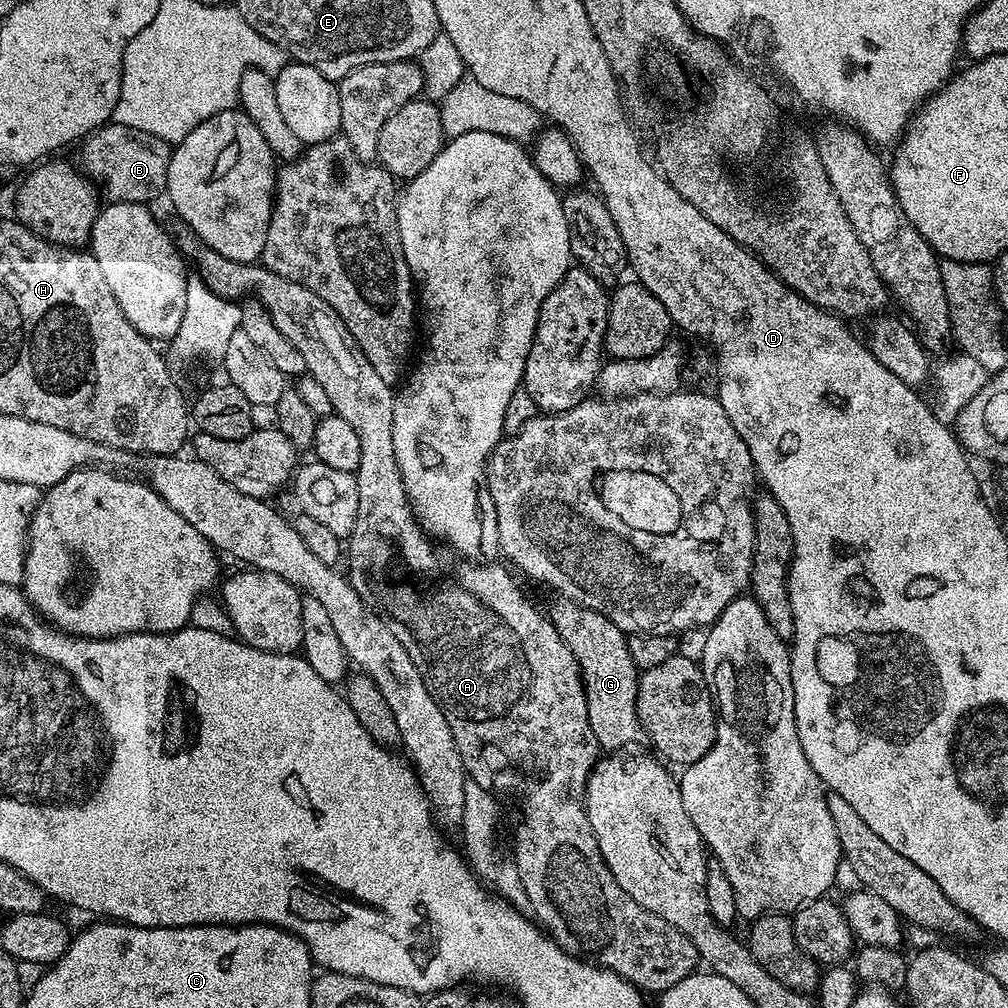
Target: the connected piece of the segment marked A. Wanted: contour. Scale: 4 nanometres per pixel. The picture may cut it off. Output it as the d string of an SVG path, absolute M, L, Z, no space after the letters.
M180 226L180 229L174 232L174 239L177 248L180 249L181 256L185 258L190 257L191 260L190 255L192 255L192 260L196 263L195 271L204 279L206 286L210 286L210 290L214 290L214 294L237 302L243 301L245 298L255 298L266 306L270 318L278 326L281 334L286 338L290 338L290 342L294 342L294 350L298 350L298 354L302 354L302 358L306 358L307 375L318 378L318 382L322 382L327 396L330 397L333 413L346 418L346 422L350 422L350 426L354 429L354 434L358 434L358 446L362 450L362 458L358 462L358 470L354 475L356 477L356 485L358 486L358 502L360 505L358 506L358 518L354 522L354 530L352 535L347 537L346 540L346 564L348 560L346 575L354 586L354 590L358 590L358 594L364 597L368 601L368 605L380 615L382 622L386 622L386 626L390 626L391 632L394 633L394 638L398 638L398 642L402 642L402 647L405 648L406 654L410 654L410 662L414 662L414 666L418 666L418 674L422 674L422 682L426 682L426 690L432 692L434 702L438 702L446 722L450 722L450 734L454 734L454 742L458 746L458 754L462 754L462 762L464 763L464 770L468 779L474 781L485 792L493 794L499 794L499 792L521 792L524 795L524 821L516 828L516 852L514 852L514 859L517 864L518 874L521 875L522 883L526 888L526 895L530 898L532 906L531 915L543 925L548 935L561 948L573 954L593 952L596 955L594 957L595 963L599 967L609 968L614 974L626 978L634 987L640 989L645 994L651 994L651 992L659 994L670 990L670 986L678 986L678 982L682 982L682 978L686 978L690 973L697 971L698 957L694 942L690 942L690 938L686 938L686 934L682 934L682 930L670 926L670 922L666 922L666 918L658 918L658 914L646 910L646 906L638 906L638 902L634 902L634 898L630 898L630 894L626 894L626 890L622 890L622 886L618 886L614 874L610 874L610 870L598 850L598 842L594 838L594 830L588 827L588 814L584 807L584 797L588 790L588 777L592 775L592 770L598 763L598 757L601 755L602 749L596 743L594 730L590 730L590 718L586 714L584 679L580 676L580 667L570 650L570 646L566 646L566 642L562 642L562 638L552 624L551 619L544 612L543 614L540 613L524 597L523 590L516 585L515 578L507 572L509 569L503 563L501 563L502 565L500 565L500 562L477 564L471 560L465 560L459 555L449 554L447 551L444 551L445 553L435 552L432 549L431 542L433 543L433 541L429 539L424 529L420 527L420 523L416 521L416 515L412 512L411 503L404 492L404 483L400 477L398 462L394 456L393 385L385 382L374 371L374 366L370 366L370 362L366 362L366 354L362 354L354 334L350 334L350 330L346 330L346 322L342 322L342 318L338 318L338 310L334 310L334 306L330 306L325 300L318 298L318 294L314 294L314 290L306 290L306 286L302 286L298 282L290 282L286 278L274 274L269 268L265 268L259 263L243 264L242 262L234 262L233 260L222 258L222 254L218 254L214 250L207 248L205 244L200 243L194 233L192 233L192 229L187 226Z

